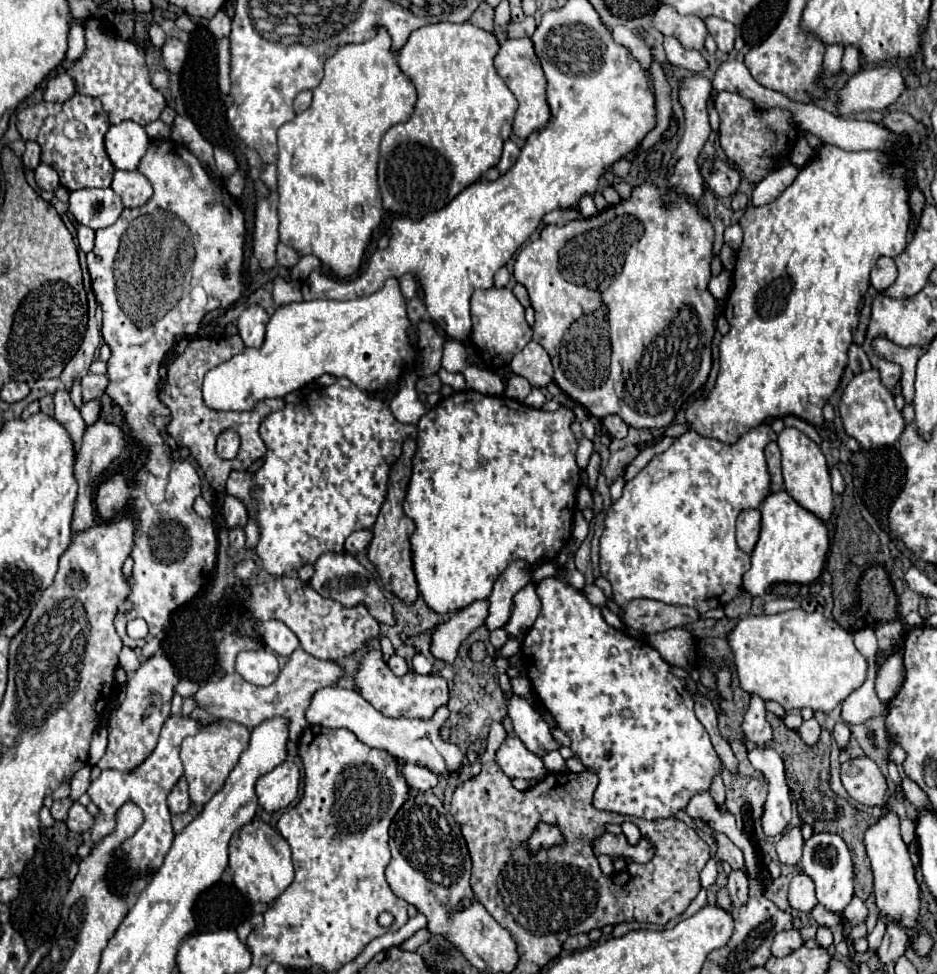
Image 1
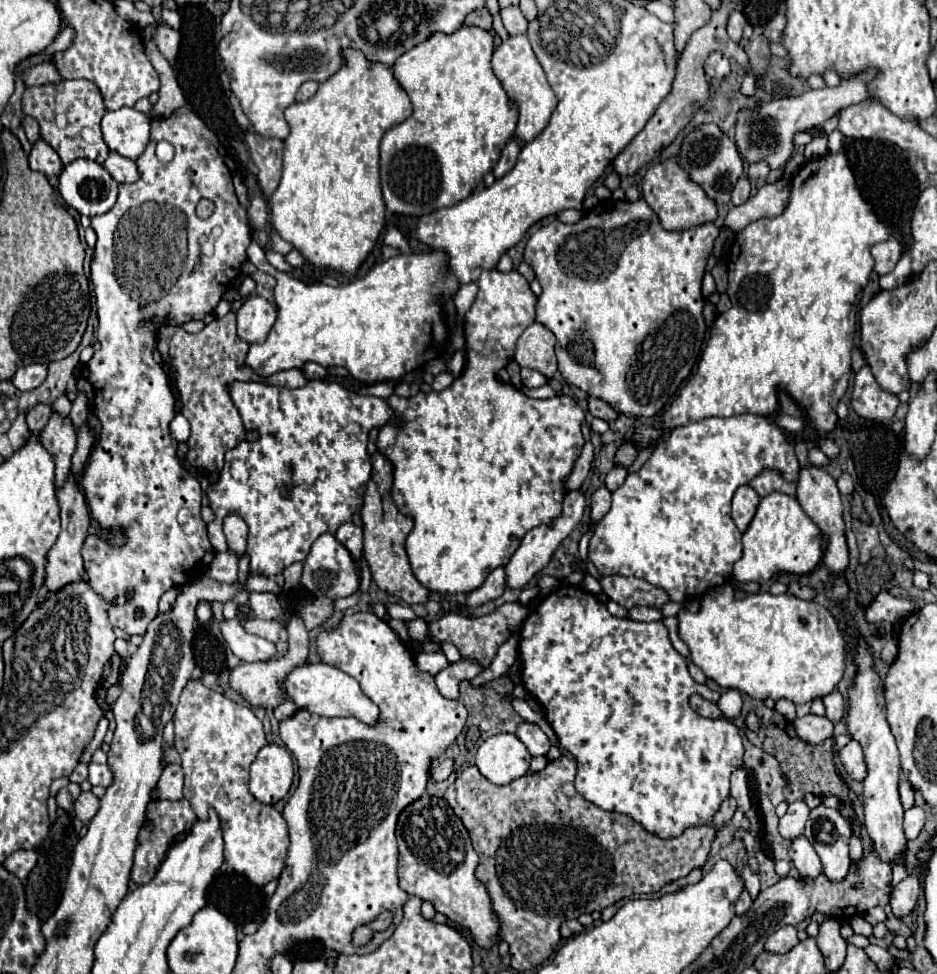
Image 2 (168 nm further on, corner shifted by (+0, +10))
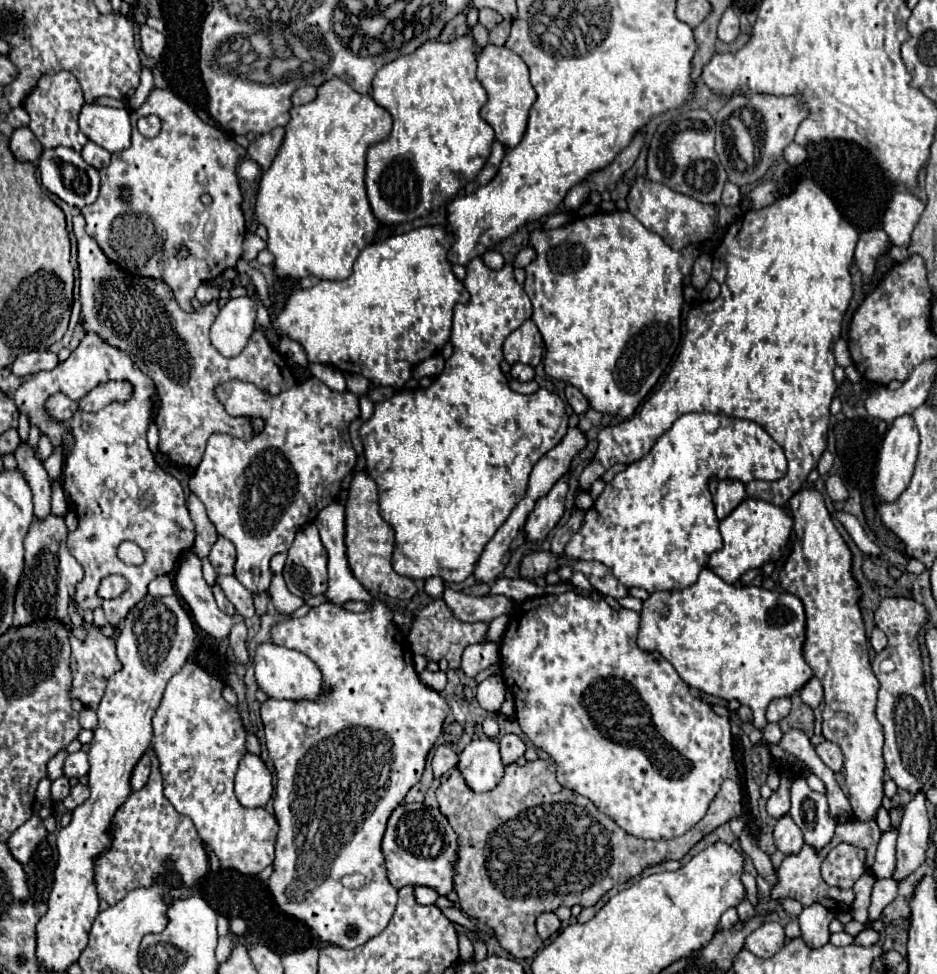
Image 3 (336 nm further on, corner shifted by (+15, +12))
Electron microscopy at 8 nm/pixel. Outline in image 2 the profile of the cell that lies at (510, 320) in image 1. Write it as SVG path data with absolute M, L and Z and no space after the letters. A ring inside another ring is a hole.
M493 268L493 270L483 270L477 284L479 284L477 298L475 298L473 306L469 308L469 312L465 316L467 364L465 364L463 372L453 380L453 384L449 388L445 388L441 392L429 392L429 394L419 392L413 398L401 398L401 396L395 396L395 394L389 396L387 404L391 406L395 416L403 422L403 426L387 424L379 430L379 436L377 436L379 452L393 464L393 488L391 488L393 502L399 508L401 514L405 514L413 520L413 530L411 530L411 534L407 536L407 542L405 542L405 550L407 550L413 574L425 588L429 588L431 592L437 592L437 594L467 594L467 592L477 590L485 582L485 578L491 570L495 570L497 566L505 566L509 562L511 554L519 548L519 542L521 542L525 532L529 532L531 528L535 528L539 524L549 524L553 518L557 518L561 514L561 502L563 502L563 496L565 496L563 480L571 474L573 464L575 464L575 460L581 454L581 448L585 444L585 438L581 434L581 424L585 420L585 412L575 404L575 400L571 396L553 396L549 400L535 400L535 398L529 398L529 396L521 394L511 384L505 384L505 382L497 380L499 370L505 368L511 362L519 336L523 334L523 330L527 326L531 326L535 322L537 296L531 292L529 282L517 270L511 270L511 272L503 274L497 268Z

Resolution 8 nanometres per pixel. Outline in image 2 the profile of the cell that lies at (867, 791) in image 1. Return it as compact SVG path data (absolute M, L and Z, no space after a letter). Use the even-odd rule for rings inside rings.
M851 740L845 748L839 750L839 760L845 766L845 770L849 772L851 778L855 780L863 780L865 778L865 760L863 760L863 748L859 746L859 742Z

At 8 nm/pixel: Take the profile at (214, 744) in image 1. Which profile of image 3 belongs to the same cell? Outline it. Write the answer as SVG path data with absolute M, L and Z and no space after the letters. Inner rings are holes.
M194 662L184 664L184 668L170 678L162 702L154 714L152 746L160 760L164 796L170 800L170 804L182 816L192 818L198 836L202 838L204 846L218 856L222 868L232 868L246 876L256 876L274 862L274 838L278 832L278 824L276 818L264 808L248 810L234 796L234 774L240 758L246 754L246 728L238 708L230 706L220 692L222 682L218 678L210 676Z

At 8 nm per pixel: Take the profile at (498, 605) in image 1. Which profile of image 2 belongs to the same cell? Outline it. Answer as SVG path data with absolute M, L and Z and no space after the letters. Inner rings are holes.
M573 490L567 492L563 498L563 512L559 518L555 518L555 522L547 524L547 526L537 526L535 530L529 530L525 534L525 538L521 540L521 546L515 550L515 554L511 556L511 560L507 562L505 570L507 570L507 586L509 588L523 588L527 586L531 580L535 580L535 576L549 564L553 552L557 550L557 546L575 530L575 526L579 524L581 516L585 510L585 498L581 492Z

